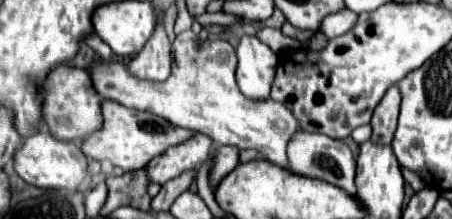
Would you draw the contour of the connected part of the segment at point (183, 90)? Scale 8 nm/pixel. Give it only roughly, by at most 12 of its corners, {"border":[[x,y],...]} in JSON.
{"border":[[185,30],[163,82],[93,62],[101,98],[287,168],[291,110],[239,92],[229,42]]}

